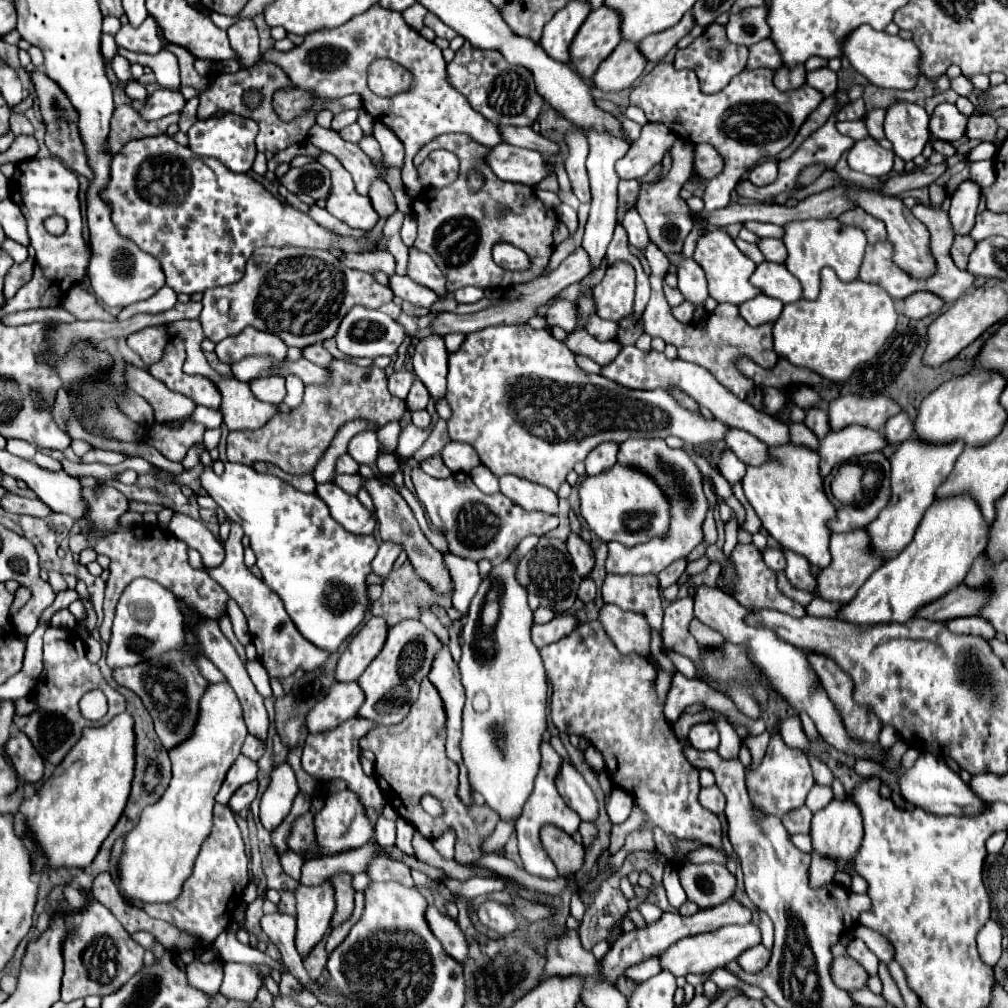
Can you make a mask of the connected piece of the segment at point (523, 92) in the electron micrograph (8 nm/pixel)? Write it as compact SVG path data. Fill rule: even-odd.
M465 42L455 52L455 58L447 64L447 80L457 92L461 92L469 100L473 110L481 112L487 120L501 126L533 126L545 104L535 90L535 82L529 70L511 66L503 60L499 52L483 52L473 48L469 42ZM477 64L481 66L481 72L473 70Z

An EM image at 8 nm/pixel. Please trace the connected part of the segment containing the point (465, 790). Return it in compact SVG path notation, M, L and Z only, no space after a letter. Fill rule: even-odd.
M461 768L461 772L459 772L459 798L463 798L463 802L467 802L467 804L473 802L471 800L471 786L467 782L467 770L465 768Z

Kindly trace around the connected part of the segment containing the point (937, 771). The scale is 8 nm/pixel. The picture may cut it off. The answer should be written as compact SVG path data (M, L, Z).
M921 754L919 760L911 770L903 770L901 766L893 768L901 774L901 794L915 806L923 808L929 814L937 816L977 816L985 810L987 802L979 798L969 784L961 780L959 774L955 774L941 758L933 758L931 754Z

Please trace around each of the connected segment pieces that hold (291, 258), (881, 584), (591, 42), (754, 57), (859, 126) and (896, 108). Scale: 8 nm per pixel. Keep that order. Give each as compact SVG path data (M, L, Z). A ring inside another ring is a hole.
M259 248L251 258L247 260L247 270L245 276L231 286L223 288L211 288L203 292L203 312L199 316L203 334L211 342L221 342L227 336L235 336L247 326L253 326L255 330L263 330L269 334L279 336L287 346L311 346L311 344L321 344L323 340L329 340L337 334L341 320L345 314L355 306L361 304L365 308L377 310L379 306L387 304L393 298L393 292L379 284L371 274L351 270L343 266L333 254L323 252L323 250L309 250L309 248ZM219 298L229 298L231 308L227 314L221 314L217 310L217 300Z
M969 496L937 498L923 516L911 544L895 558L875 570L859 588L855 598L837 612L837 618L857 626L875 626L879 622L911 620L919 608L939 600L949 590L965 582L973 560L985 550L989 526L983 522L977 504Z
M603 6L591 10L571 42L569 66L573 66L573 70L587 80L617 46L619 18L615 18L615 10L607 10Z
M771 38L761 40L759 44L749 48L749 62L747 68L779 68L781 66L781 54L775 46L775 42L771 42Z
M859 120L857 124L837 124L837 130L845 136L851 136L853 140L859 140L859 138L865 138L867 136L867 130L865 130L865 124Z
M897 100L887 108L885 114L885 136L893 142L893 150L905 162L921 154L929 140L929 116L925 108Z

